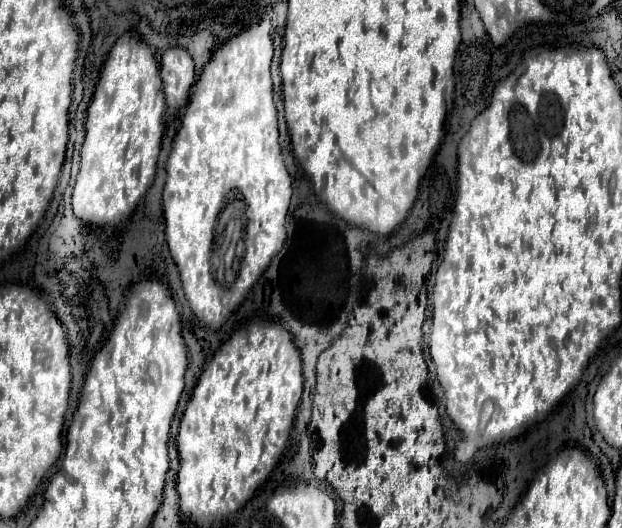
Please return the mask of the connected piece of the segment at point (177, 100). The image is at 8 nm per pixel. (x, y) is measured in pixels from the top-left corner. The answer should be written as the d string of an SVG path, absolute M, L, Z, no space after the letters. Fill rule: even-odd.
M171 47L163 53L161 81L167 101L167 113L175 117L189 103L189 93L197 81L195 63L185 49Z

